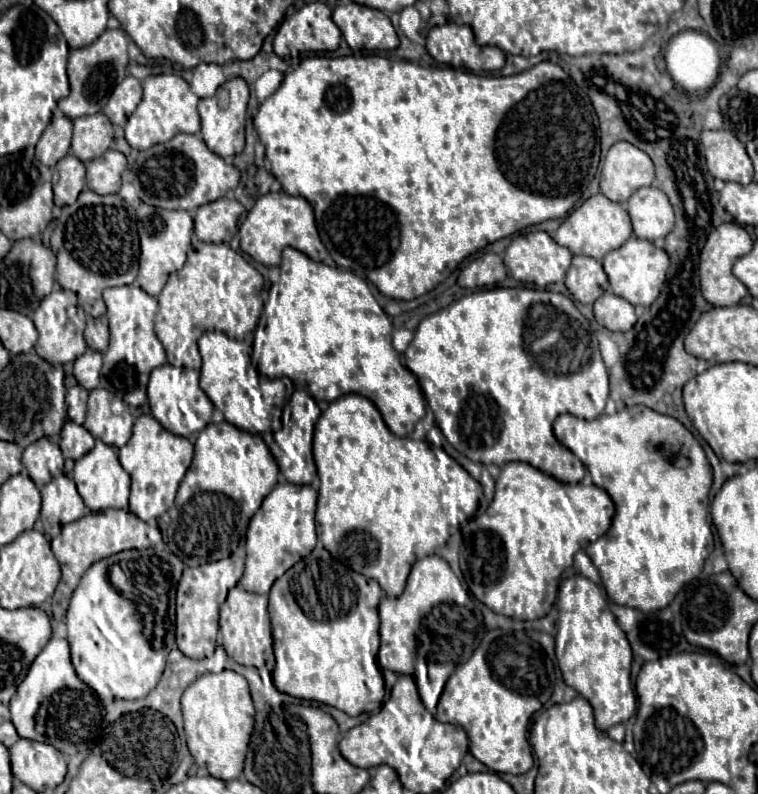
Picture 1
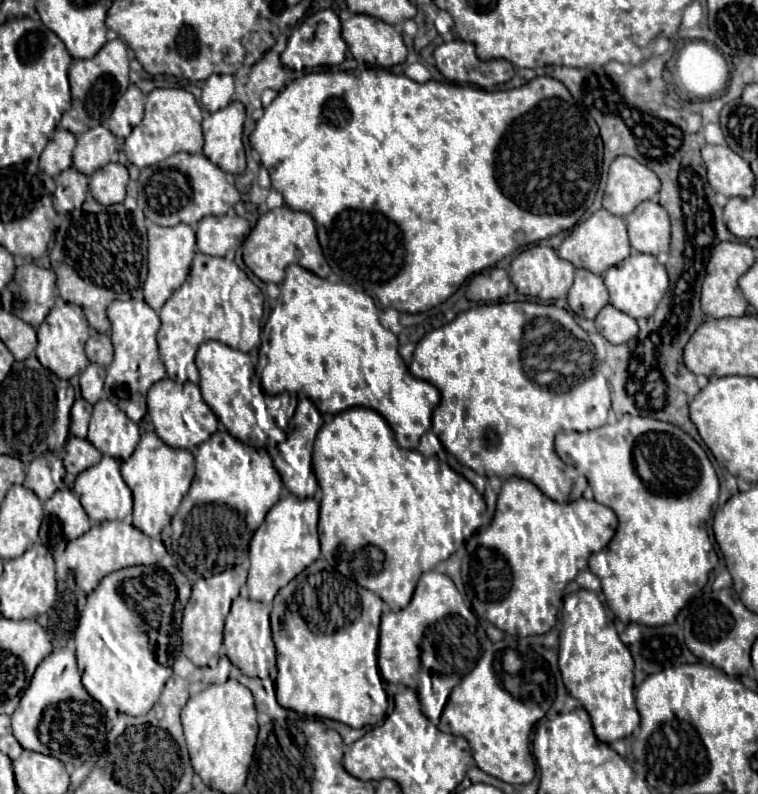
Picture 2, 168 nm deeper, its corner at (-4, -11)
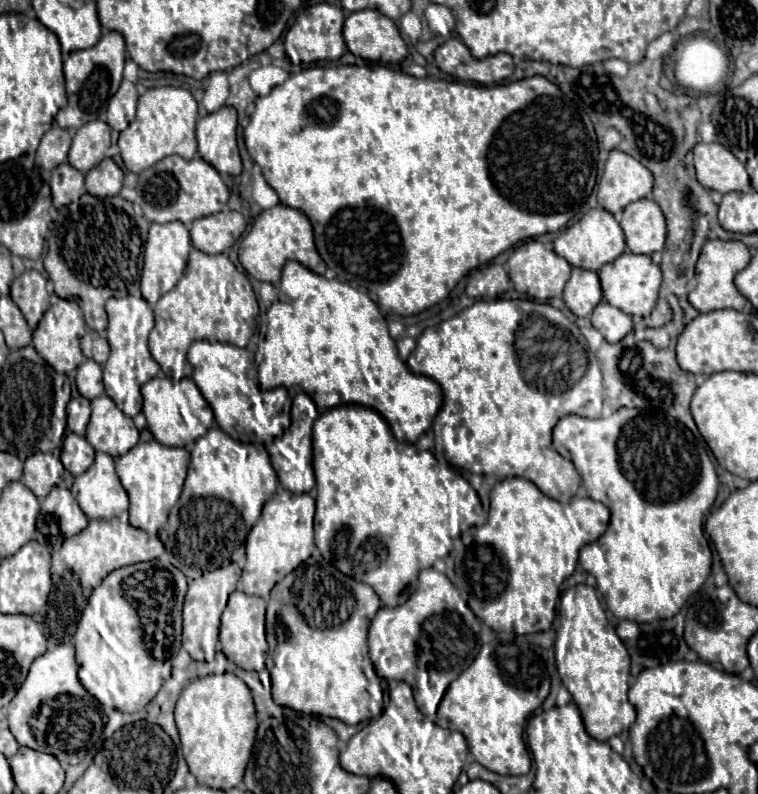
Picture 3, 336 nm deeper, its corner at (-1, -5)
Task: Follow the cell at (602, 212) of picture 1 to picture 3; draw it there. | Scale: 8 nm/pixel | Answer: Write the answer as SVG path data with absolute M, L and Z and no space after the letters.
M592 208L584 218L580 218L576 224L566 228L556 240L554 240L554 252L566 258L572 266L586 268L586 270L598 270L600 266L612 262L626 250L624 232L618 224L618 220L604 208Z

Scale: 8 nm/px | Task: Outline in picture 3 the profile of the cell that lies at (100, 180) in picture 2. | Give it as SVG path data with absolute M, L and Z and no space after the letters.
M104 158L104 162L100 162L100 166L92 168L86 174L86 190L98 198L116 196L122 188L122 178L124 178L124 174L122 174L120 166L112 158Z

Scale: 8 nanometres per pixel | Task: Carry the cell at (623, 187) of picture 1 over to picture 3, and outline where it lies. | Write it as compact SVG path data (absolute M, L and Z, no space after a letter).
M612 150L600 180L598 204L604 210L616 214L630 202L646 198L652 192L652 184L652 172L644 164L640 164L630 154Z

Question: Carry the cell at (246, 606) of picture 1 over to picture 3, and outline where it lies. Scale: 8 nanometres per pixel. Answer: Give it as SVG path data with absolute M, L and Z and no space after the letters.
M236 590L230 594L228 606L222 614L222 626L220 626L220 644L222 652L228 660L232 660L242 670L264 670L268 642L264 636L264 608L266 602L256 596L248 596L242 590Z

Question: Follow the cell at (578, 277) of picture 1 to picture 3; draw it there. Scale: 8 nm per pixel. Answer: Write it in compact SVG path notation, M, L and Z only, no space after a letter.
M572 268L572 276L564 286L564 302L574 316L590 316L602 300L598 274L584 268Z

